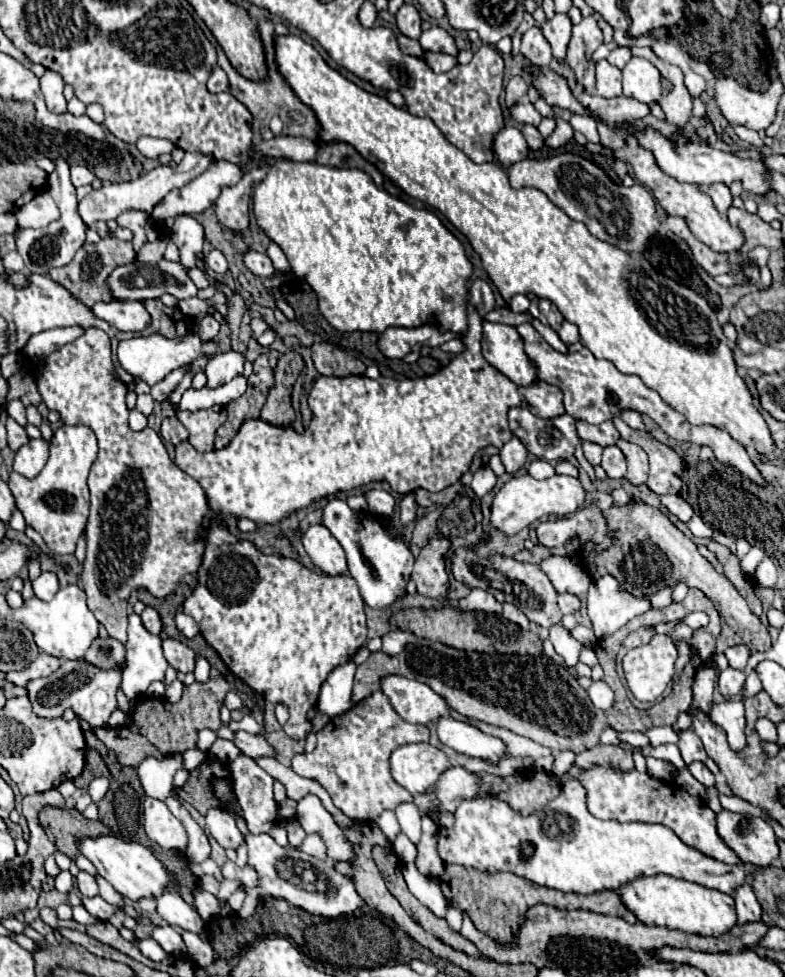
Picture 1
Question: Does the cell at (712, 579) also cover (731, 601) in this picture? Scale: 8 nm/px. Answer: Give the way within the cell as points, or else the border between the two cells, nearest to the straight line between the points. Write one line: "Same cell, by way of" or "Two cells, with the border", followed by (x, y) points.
Same cell, by way of (719, 589)

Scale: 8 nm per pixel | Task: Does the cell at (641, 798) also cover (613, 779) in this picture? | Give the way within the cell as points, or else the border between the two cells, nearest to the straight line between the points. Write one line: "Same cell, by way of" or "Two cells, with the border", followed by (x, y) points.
Same cell, by way of (631, 790)

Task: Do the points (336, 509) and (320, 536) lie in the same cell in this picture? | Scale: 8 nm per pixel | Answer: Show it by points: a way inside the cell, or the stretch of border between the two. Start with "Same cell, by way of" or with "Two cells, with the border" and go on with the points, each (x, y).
Two cells, with the border (322, 523), (343, 547), (346, 554), (348, 575)

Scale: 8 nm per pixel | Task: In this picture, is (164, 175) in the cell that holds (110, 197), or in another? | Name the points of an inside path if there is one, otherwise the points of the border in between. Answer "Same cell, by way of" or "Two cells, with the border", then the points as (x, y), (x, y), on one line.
Same cell, by way of (137, 195)

